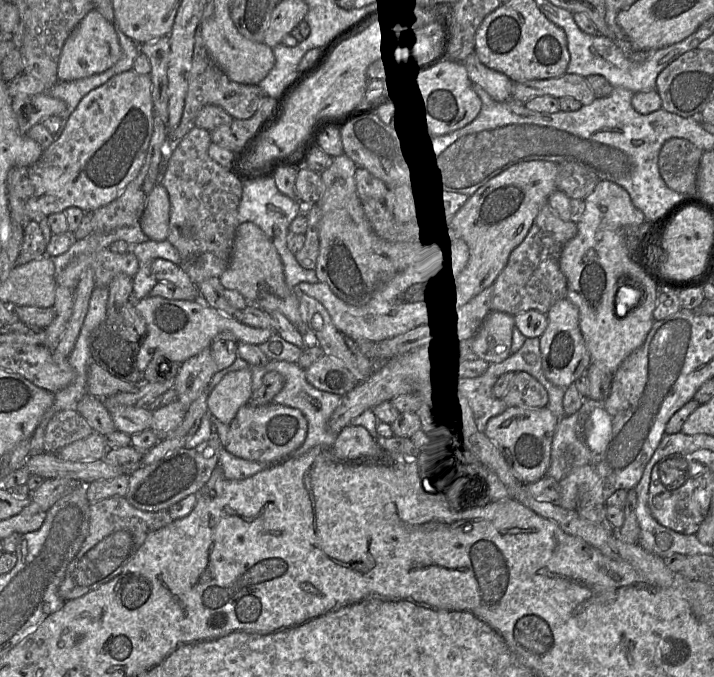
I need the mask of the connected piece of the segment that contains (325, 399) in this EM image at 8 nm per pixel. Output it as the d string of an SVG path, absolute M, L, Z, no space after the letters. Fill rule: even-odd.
M280 369L280 372L278 373L284 377L285 384L283 388L272 398L273 402L299 409L306 417L308 425L305 441L299 448L294 450L288 456L299 457L311 448L319 445L332 447L336 439L336 434L328 428L328 422L337 408L341 400L341 396L339 394L315 388L307 381L306 375L302 375L301 378L296 371L291 374L291 370L289 369Z

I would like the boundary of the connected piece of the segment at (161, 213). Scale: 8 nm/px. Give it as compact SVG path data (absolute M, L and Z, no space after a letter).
M156 184L147 197L141 215L141 229L150 240L158 242L167 240L169 219L170 201L168 192L162 185Z

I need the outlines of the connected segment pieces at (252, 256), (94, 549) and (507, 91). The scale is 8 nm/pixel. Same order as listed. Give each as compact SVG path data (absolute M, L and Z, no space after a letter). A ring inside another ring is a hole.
M250 221L239 223L229 265L218 279L225 289L240 292L250 305L255 305L268 313L273 311L282 313L301 333L307 346L318 345L316 337L301 317L298 297L285 281L284 267L279 253L256 224Z
M113 496L91 503L89 511L88 534L69 563L59 586L59 596L65 602L82 597L111 581L131 561L149 533L173 521L168 510L145 512L133 507L124 496Z
M475 52L463 63L472 83L480 85L494 100L504 102L513 98L514 82L504 73L485 66Z

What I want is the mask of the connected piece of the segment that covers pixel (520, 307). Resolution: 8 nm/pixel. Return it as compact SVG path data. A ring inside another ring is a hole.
M548 202L544 204L527 236L512 251L506 267L493 284L492 311L512 316L529 310L547 314L557 301L567 297L567 281L559 261L565 245L576 234L576 222L563 221L552 211Z

